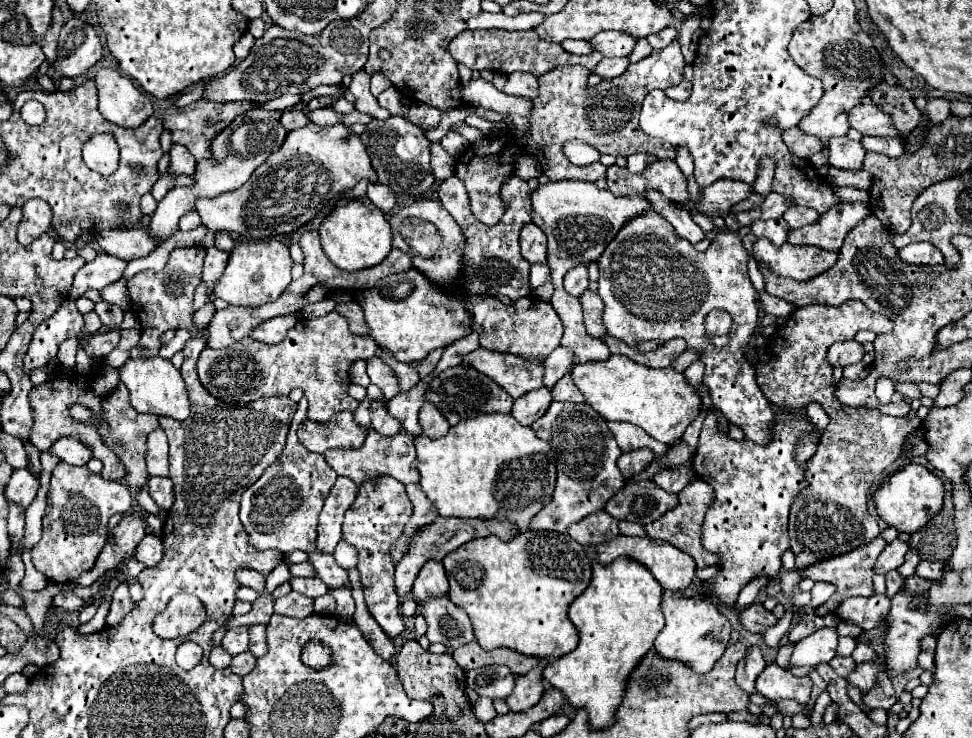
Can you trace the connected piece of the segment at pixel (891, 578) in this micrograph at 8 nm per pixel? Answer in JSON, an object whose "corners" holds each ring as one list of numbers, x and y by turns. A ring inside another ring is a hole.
{"corners":[[896,570,890,572,890,574,886,576,886,596,892,598,892,596,898,594,900,590,904,590,904,582,906,582,906,578,900,576]]}

